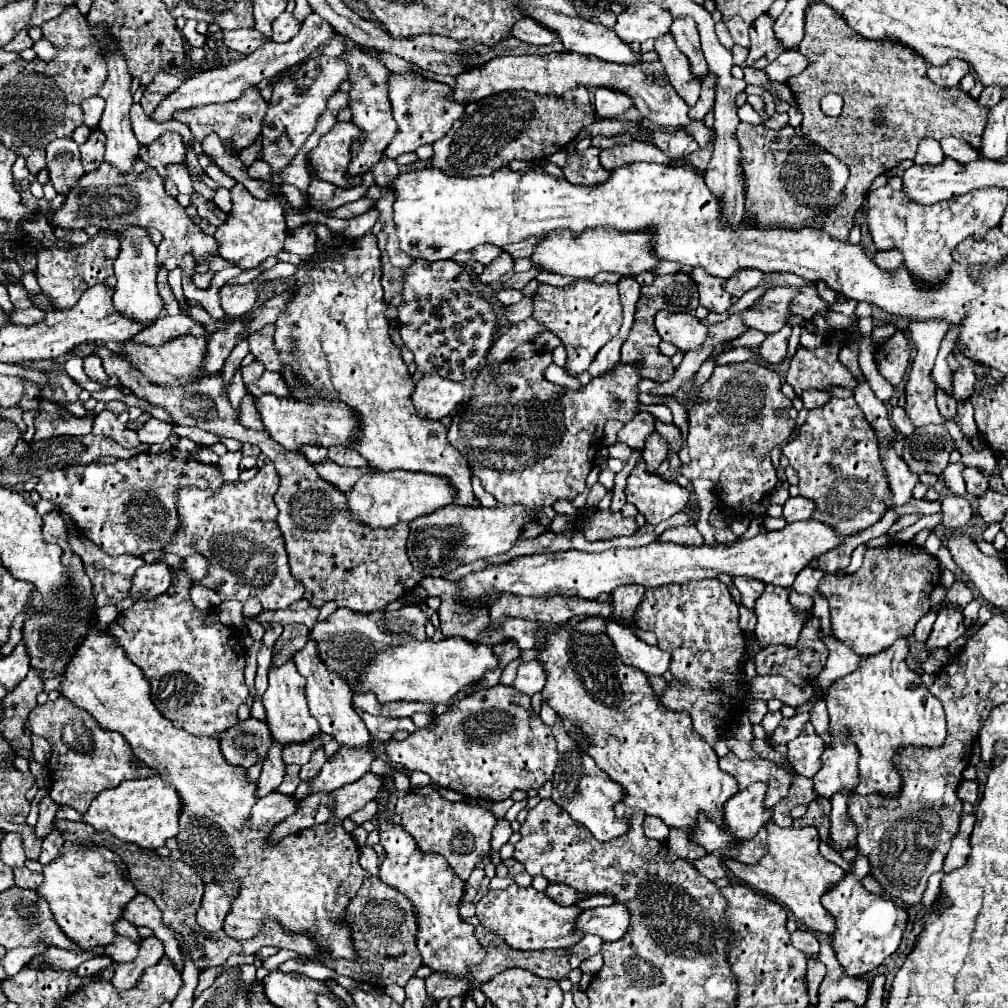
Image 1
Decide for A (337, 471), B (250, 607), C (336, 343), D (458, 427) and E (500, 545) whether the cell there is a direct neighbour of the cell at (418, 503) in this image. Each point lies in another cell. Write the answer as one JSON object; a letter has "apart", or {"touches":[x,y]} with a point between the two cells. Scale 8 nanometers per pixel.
{"A":{"touches":[358,480]},"B":"apart","C":{"touches":[426,473]},"D":"apart","E":{"touches":[432,512]}}

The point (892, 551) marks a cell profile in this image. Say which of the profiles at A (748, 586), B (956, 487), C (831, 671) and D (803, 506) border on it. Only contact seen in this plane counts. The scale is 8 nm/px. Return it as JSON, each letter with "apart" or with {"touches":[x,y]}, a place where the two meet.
{"A":"apart","B":"apart","C":{"touches":[848,647]},"D":"apart"}

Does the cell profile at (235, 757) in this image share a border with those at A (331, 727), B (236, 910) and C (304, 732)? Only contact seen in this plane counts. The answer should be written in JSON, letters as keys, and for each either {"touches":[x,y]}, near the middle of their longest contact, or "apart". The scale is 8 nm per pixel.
{"A":"apart","B":{"touches":[224,755]},"C":{"touches":[269,730]}}

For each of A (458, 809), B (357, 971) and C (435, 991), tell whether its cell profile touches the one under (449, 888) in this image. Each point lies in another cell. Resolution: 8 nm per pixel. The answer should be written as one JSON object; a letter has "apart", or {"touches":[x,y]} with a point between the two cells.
{"A":{"touches":[432,853]},"B":{"touches":[411,913]},"C":{"touches":[450,974]}}

